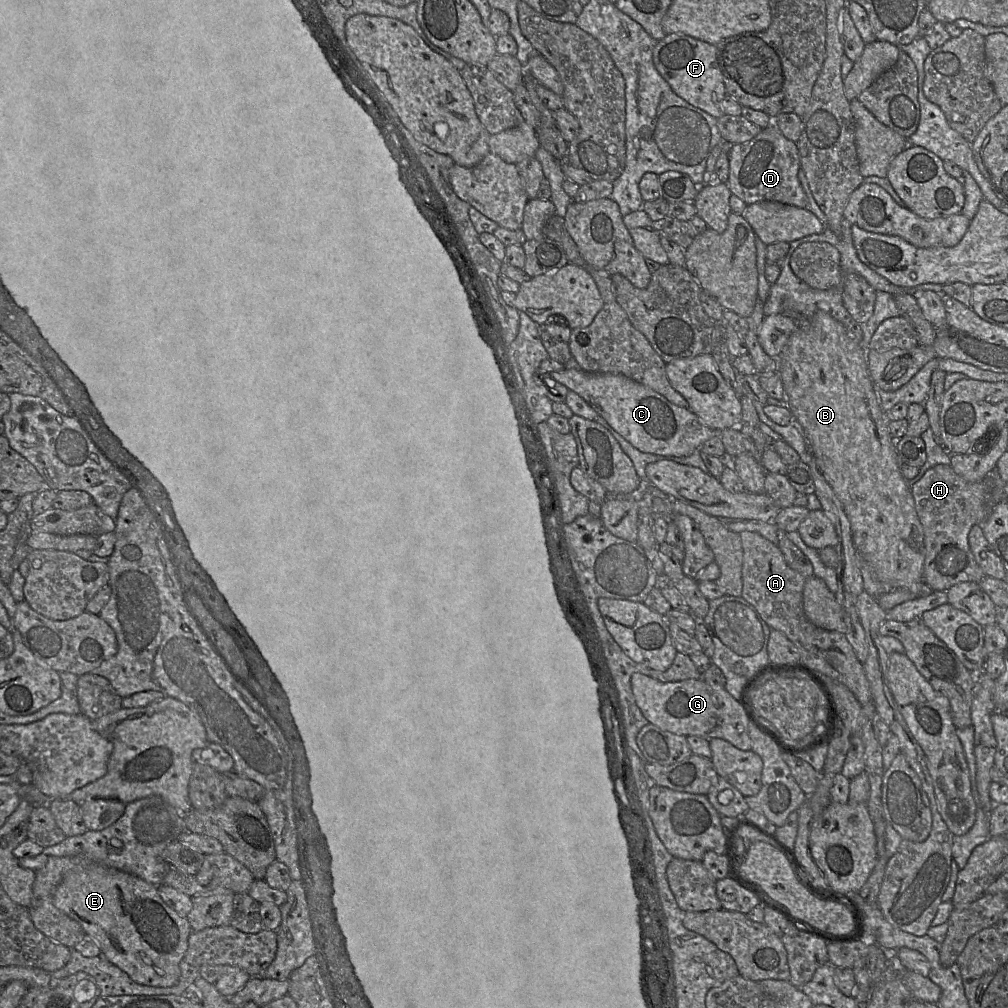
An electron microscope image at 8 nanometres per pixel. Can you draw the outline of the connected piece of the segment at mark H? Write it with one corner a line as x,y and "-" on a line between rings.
949,464
929,468
912,487
915,508
926,537
925,583
934,591
948,591
961,582
977,582
985,577
969,545
972,527
990,516
991,475
980,482
968,482

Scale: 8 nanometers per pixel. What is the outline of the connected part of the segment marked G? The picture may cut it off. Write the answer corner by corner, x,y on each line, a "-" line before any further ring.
641,673
632,674
631,688
636,704
650,724
676,735
720,738
740,750
752,750
748,726
753,722
740,698
734,699
724,688
713,688
703,679
663,683

